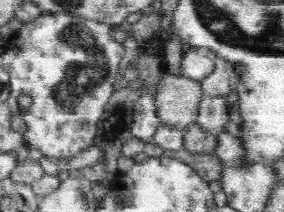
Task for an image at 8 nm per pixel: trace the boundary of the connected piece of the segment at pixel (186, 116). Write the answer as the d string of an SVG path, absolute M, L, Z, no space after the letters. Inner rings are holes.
M165 71L153 83L155 113L163 126L183 129L195 124L202 98L198 81Z

